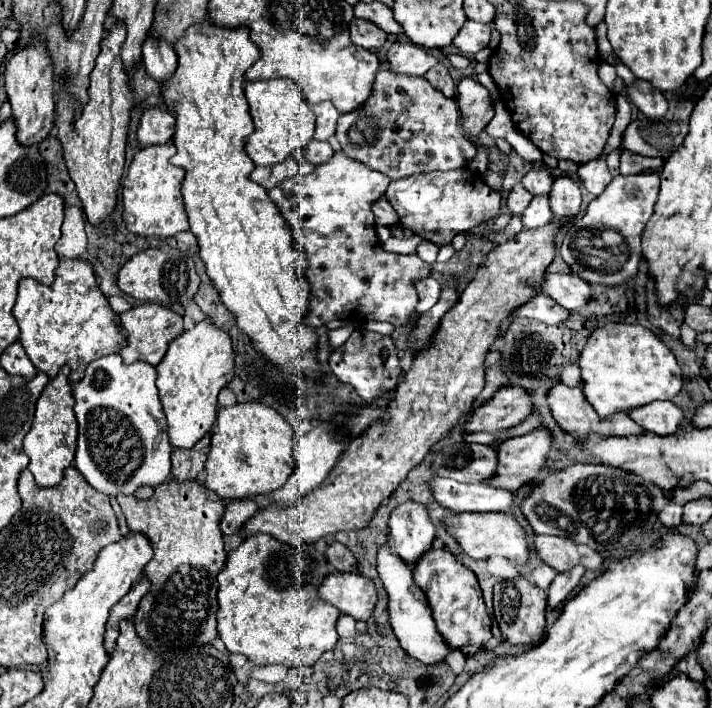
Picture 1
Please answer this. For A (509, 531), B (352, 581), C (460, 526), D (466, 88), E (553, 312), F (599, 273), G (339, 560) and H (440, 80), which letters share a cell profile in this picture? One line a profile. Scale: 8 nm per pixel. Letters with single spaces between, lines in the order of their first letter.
A C
B
D
E
F
G
H

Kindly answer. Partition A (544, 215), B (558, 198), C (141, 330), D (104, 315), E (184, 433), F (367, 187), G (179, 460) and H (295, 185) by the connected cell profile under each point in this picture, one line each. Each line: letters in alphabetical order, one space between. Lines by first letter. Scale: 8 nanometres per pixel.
A
B
C
D
E
F H
G

